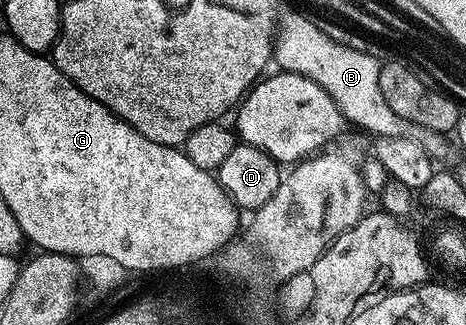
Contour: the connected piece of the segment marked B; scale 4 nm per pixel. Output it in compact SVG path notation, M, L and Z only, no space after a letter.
M288 17L283 21L284 37L274 43L274 61L282 71L286 73L296 73L306 75L309 79L315 80L321 87L335 100L337 107L341 110L346 121L359 128L367 130L377 138L381 137L405 137L414 138L417 142L425 144L430 141L431 135L429 131L424 130L419 124L411 124L407 120L403 120L399 116L395 116L395 112L391 112L391 108L387 108L387 100L383 100L383 92L379 89L379 72L383 65L382 59L375 56L367 56L366 53L355 52L351 48L343 48L331 40L330 36L324 36L318 29L311 27L302 18Z

